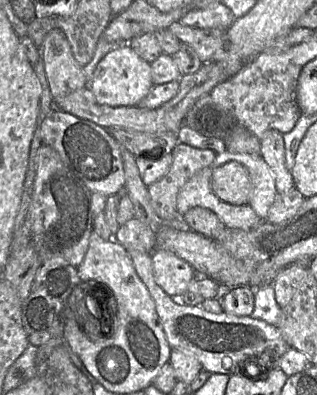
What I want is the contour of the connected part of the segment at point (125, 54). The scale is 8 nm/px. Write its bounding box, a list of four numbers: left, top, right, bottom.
[87,44,153,107]

